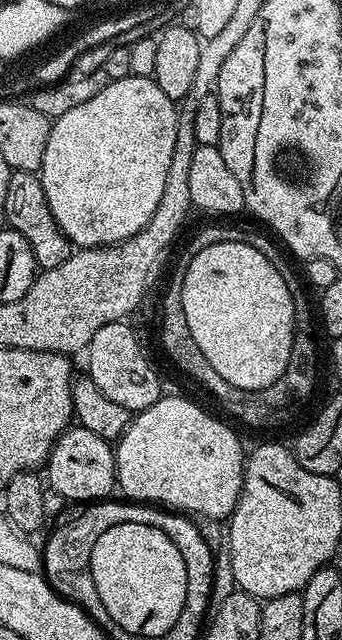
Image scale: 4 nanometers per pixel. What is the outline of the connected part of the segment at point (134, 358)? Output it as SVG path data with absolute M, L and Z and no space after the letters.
M126 320L114 321L101 327L101 331L93 335L85 350L85 373L93 379L93 383L97 383L97 391L101 391L101 395L113 399L113 403L121 403L121 407L125 407L134 415L159 401L161 373L151 366L138 335L127 324Z

